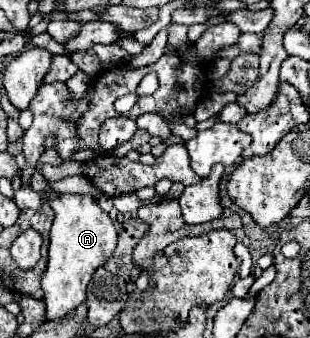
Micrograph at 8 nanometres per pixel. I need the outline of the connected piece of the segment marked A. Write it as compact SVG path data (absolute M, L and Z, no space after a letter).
M57 194L57 198L49 198L49 206L55 212L55 220L51 226L49 262L47 270L43 272L41 286L45 292L43 302L47 306L45 318L53 320L65 316L69 310L85 302L85 290L93 278L93 272L113 258L117 246L117 230L109 214L101 210L93 196Z

